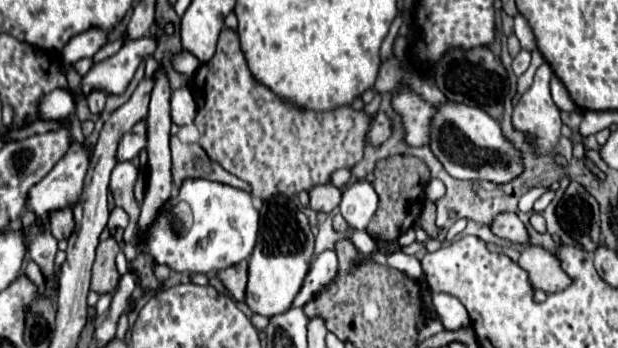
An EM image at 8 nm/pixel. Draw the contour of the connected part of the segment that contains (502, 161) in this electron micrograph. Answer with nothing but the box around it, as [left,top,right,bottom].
[429,102,525,186]

